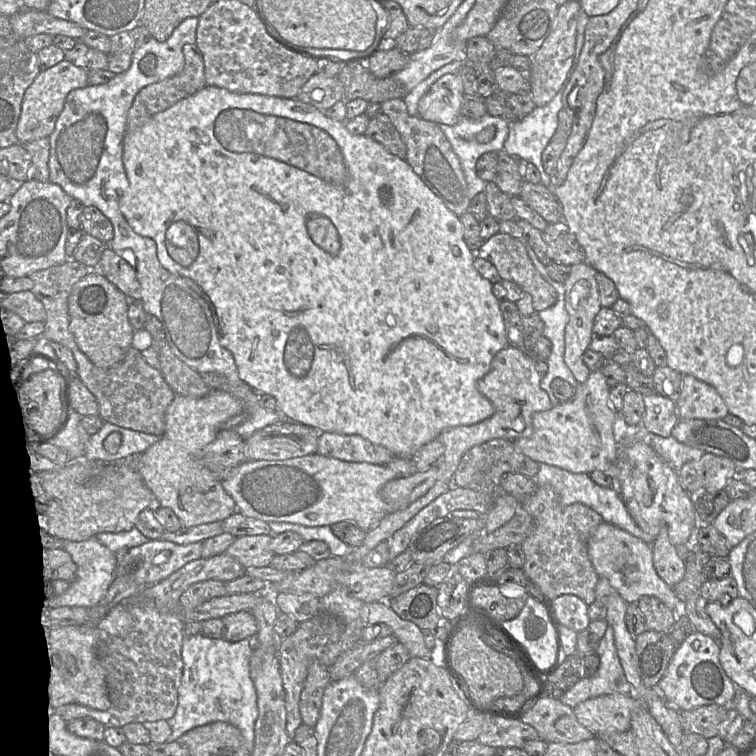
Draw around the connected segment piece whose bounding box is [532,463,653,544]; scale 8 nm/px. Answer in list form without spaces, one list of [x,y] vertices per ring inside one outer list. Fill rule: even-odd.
[[[541,463],[538,474],[532,480],[535,481],[538,487],[549,486],[563,506],[581,503],[596,511],[602,517],[603,522],[610,523],[643,540],[647,544],[652,543],[653,537],[645,533],[634,522],[618,490],[597,485],[588,474],[572,473],[556,466]]]

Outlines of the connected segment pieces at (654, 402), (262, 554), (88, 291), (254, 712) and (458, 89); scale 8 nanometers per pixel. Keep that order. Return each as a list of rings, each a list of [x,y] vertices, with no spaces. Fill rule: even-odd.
[[[657,393],[643,396],[645,414],[642,426],[650,433],[670,437],[672,430],[680,419],[676,403]]]
[[[271,535],[236,537],[225,552],[239,561],[245,569],[269,566],[275,556],[270,547],[272,538]]]
[[[97,267],[73,285],[68,307],[70,330],[88,358],[100,367],[112,367],[120,363],[132,346],[135,331],[128,319],[129,298]]]
[[[201,633],[184,637],[182,642],[183,674],[178,688],[178,706],[174,716],[168,719],[171,735],[167,742],[176,741],[189,730],[216,721],[229,723],[239,729],[250,754],[254,748],[254,726],[258,717],[257,693],[250,676],[249,660],[254,639],[246,638],[230,642],[224,638],[209,638]]]
[[[459,74],[440,77],[420,99],[419,116],[436,124],[454,125],[461,117],[465,94]]]

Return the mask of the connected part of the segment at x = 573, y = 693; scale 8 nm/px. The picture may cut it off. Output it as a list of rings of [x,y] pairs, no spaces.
[[[610,625],[599,642],[597,654],[600,658],[597,672],[591,677],[581,679],[567,690],[560,698],[563,704],[574,708],[585,700],[601,695],[633,695],[633,688],[625,677],[617,655],[614,632]]]

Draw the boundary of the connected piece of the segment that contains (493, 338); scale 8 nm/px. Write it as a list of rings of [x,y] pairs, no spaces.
[[[206,85],[206,86],[205,86],[205,87],[204,87],[204,88],[202,88],[202,89],[201,89],[201,90],[199,90],[199,91],[198,91],[198,92],[196,92],[196,93],[195,93],[195,94],[193,94],[193,95],[191,95],[191,96],[188,96],[188,97],[186,97],[186,98],[184,98],[184,99],[182,99],[182,100],[180,100],[180,101],[178,101],[178,102],[177,102],[177,103],[176,103],[176,104],[174,104],[174,105],[173,105],[173,106],[171,106],[171,107],[170,107],[170,108],[168,108],[168,109],[166,109],[166,110],[164,110],[164,111],[162,111],[162,112],[159,112],[159,113],[157,113],[157,114],[155,114],[155,115],[154,115],[154,116],[153,116],[153,117],[151,117],[151,118],[150,118],[150,119],[149,119],[149,121],[147,121],[147,122],[146,122],[146,123],[145,123],[145,124],[144,124],[144,125],[143,125],[143,126],[141,126],[141,127],[139,127],[139,128],[138,128],[138,129],[136,129],[136,130],[130,130],[130,131],[127,131],[127,130],[126,130],[126,133],[125,133],[125,135],[124,135],[124,138],[123,138],[123,143],[122,143],[122,159],[123,159],[123,164],[124,164],[124,168],[125,168],[125,171],[126,171],[126,174],[127,174],[127,177],[128,177],[128,179],[129,179],[129,186],[128,186],[128,188],[127,188],[127,190],[126,190],[126,191],[125,191],[125,192],[124,192],[124,193],[123,193],[123,194],[122,194],[122,195],[121,195],[121,196],[120,196],[120,198],[119,198],[119,208],[120,208],[120,211],[121,211],[121,212],[122,212],[122,214],[123,214],[123,215],[124,215],[124,217],[125,217],[125,219],[126,219],[126,220],[127,220],[127,222],[128,222],[128,223],[129,223],[129,225],[130,225],[130,226],[131,226],[131,227],[132,227],[132,229],[133,229],[133,230],[134,230],[134,231],[135,231],[135,232],[136,232],[136,233],[137,233],[137,234],[139,234],[139,235],[141,235],[141,236],[144,236],[144,237],[148,237],[148,238],[151,238],[151,239],[152,239],[152,240],[154,240],[154,241],[155,241],[155,243],[156,243],[156,246],[157,246],[157,256],[158,256],[158,259],[159,259],[159,261],[160,261],[160,264],[161,264],[161,265],[162,265],[162,266],[163,266],[163,267],[164,267],[164,268],[165,268],[165,269],[167,269],[167,270],[168,270],[168,271],[169,271],[169,272],[171,272],[171,273],[173,273],[173,274],[176,274],[176,275],[179,275],[179,276],[182,276],[182,277],[185,277],[185,278],[188,278],[188,279],[190,279],[190,280],[192,280],[192,281],[193,281],[193,282],[194,282],[194,283],[195,283],[195,284],[196,284],[196,285],[197,285],[197,286],[198,286],[198,288],[199,288],[199,290],[200,290],[200,291],[201,291],[201,293],[202,293],[202,294],[203,294],[203,295],[204,295],[204,296],[205,296],[205,297],[206,297],[206,299],[207,299],[207,301],[208,301],[208,303],[209,303],[209,305],[210,305],[210,307],[211,307],[211,309],[212,309],[212,311],[213,311],[213,314],[214,314],[214,315],[215,315],[215,324],[216,324],[216,327],[217,327],[217,331],[218,331],[218,334],[219,334],[219,338],[220,338],[220,344],[221,344],[221,345],[222,345],[222,346],[223,346],[223,347],[225,347],[225,348],[226,348],[226,349],[228,349],[228,350],[229,350],[229,351],[230,351],[230,352],[231,352],[231,354],[232,354],[232,355],[233,355],[233,357],[234,357],[234,360],[235,360],[235,364],[236,364],[236,366],[237,366],[237,370],[238,370],[238,375],[239,375],[239,378],[240,378],[240,379],[241,379],[241,380],[242,380],[242,381],[243,381],[243,382],[245,382],[245,383],[246,383],[246,384],[247,384],[247,385],[248,385],[248,386],[250,386],[250,387],[251,387],[251,388],[252,388],[252,389],[253,389],[253,390],[254,390],[254,391],[255,391],[255,392],[257,392],[257,393],[258,393],[258,394],[269,394],[269,395],[271,395],[271,396],[273,396],[273,397],[274,397],[274,398],[275,398],[275,399],[276,399],[276,404],[277,404],[277,409],[276,409],[276,411],[277,411],[277,412],[278,412],[278,413],[279,413],[279,414],[280,414],[280,415],[281,415],[281,416],[282,416],[282,417],[283,417],[283,418],[286,418],[286,419],[288,419],[288,420],[290,420],[290,421],[292,421],[292,422],[296,422],[296,423],[300,423],[300,424],[304,424],[304,425],[307,425],[307,426],[310,426],[310,427],[313,427],[313,428],[315,428],[315,429],[317,429],[317,430],[319,430],[319,433],[322,433],[322,432],[334,432],[334,433],[338,433],[338,434],[344,434],[344,435],[359,435],[359,436],[361,436],[361,437],[363,437],[363,438],[364,438],[364,439],[366,439],[366,440],[368,440],[368,441],[370,441],[370,442],[371,442],[371,443],[373,443],[373,444],[376,444],[376,445],[380,445],[380,446],[383,446],[383,447],[385,447],[385,448],[386,448],[386,449],[388,449],[388,450],[389,450],[389,451],[390,451],[390,452],[392,452],[392,453],[393,453],[393,454],[394,454],[394,456],[395,456],[395,457],[397,457],[397,458],[408,458],[408,459],[410,459],[410,458],[411,458],[411,456],[412,456],[412,455],[413,455],[413,454],[415,454],[415,453],[416,453],[416,452],[417,452],[417,451],[418,451],[418,450],[419,450],[419,449],[420,449],[420,448],[421,448],[421,447],[422,447],[422,446],[424,446],[424,445],[426,445],[426,444],[427,444],[427,443],[429,443],[429,442],[431,442],[431,441],[432,441],[432,440],[434,440],[434,439],[436,439],[436,438],[438,438],[438,437],[439,437],[439,436],[440,436],[440,434],[441,434],[441,433],[442,433],[442,431],[443,431],[443,430],[444,430],[444,429],[446,429],[446,428],[450,428],[450,427],[456,427],[456,426],[463,426],[463,425],[473,425],[473,424],[477,424],[477,423],[479,423],[479,422],[481,422],[481,421],[483,421],[483,420],[485,420],[485,419],[488,419],[488,418],[490,418],[490,417],[491,417],[491,416],[492,416],[492,415],[493,415],[493,414],[494,414],[494,407],[493,407],[493,405],[492,405],[492,403],[491,403],[491,402],[490,402],[490,401],[489,401],[489,400],[488,400],[488,399],[487,399],[487,398],[486,398],[486,397],[484,397],[484,396],[483,396],[483,395],[482,395],[482,394],[481,394],[481,393],[480,393],[480,392],[479,392],[479,390],[478,390],[478,388],[477,388],[477,383],[478,383],[478,381],[479,381],[479,380],[480,380],[480,379],[482,379],[482,378],[483,378],[483,377],[484,377],[484,376],[485,376],[485,375],[486,375],[486,374],[487,374],[487,373],[488,373],[488,372],[489,372],[489,370],[490,370],[490,366],[491,366],[491,362],[492,362],[492,360],[493,360],[493,358],[494,358],[494,356],[495,356],[495,355],[496,355],[496,354],[497,354],[497,353],[498,353],[498,352],[499,352],[499,351],[500,351],[500,350],[502,350],[502,349],[504,349],[504,348],[505,348],[505,347],[507,347],[507,346],[508,346],[508,345],[509,345],[509,344],[508,344],[508,340],[507,340],[507,336],[506,336],[506,332],[505,332],[505,326],[504,326],[504,321],[503,321],[503,316],[502,316],[502,312],[501,312],[501,310],[500,310],[500,301],[499,301],[499,300],[498,300],[498,299],[497,299],[497,298],[496,298],[496,297],[495,297],[495,296],[494,296],[494,294],[493,294],[493,292],[492,292],[492,286],[493,286],[493,283],[491,283],[491,282],[490,282],[490,281],[489,281],[489,280],[488,280],[488,279],[486,279],[486,278],[483,278],[483,277],[482,277],[482,276],[481,276],[481,275],[480,275],[480,274],[479,274],[479,272],[478,272],[478,271],[477,271],[477,270],[476,270],[476,269],[475,269],[475,268],[474,268],[474,266],[473,266],[473,261],[474,261],[474,258],[475,258],[475,257],[476,257],[476,255],[475,255],[475,254],[476,254],[476,253],[474,253],[474,252],[473,252],[473,251],[471,251],[471,250],[470,250],[470,249],[469,249],[469,248],[468,248],[468,247],[467,247],[467,244],[466,244],[466,243],[465,243],[465,241],[464,241],[464,238],[463,238],[463,225],[462,225],[462,223],[461,223],[461,221],[460,221],[460,219],[459,219],[459,217],[457,217],[457,216],[456,216],[456,215],[455,215],[455,214],[454,214],[454,213],[453,213],[453,212],[452,212],[452,211],[450,211],[450,210],[449,210],[449,209],[448,209],[448,208],[447,208],[447,207],[446,207],[446,206],[445,206],[445,204],[444,204],[444,202],[443,202],[443,201],[442,201],[442,200],[441,200],[441,198],[439,198],[439,197],[438,197],[438,196],[437,196],[437,195],[436,195],[436,194],[434,194],[434,193],[433,193],[433,192],[432,192],[432,191],[431,191],[431,190],[430,190],[430,188],[429,188],[429,187],[428,187],[428,186],[427,186],[427,185],[426,185],[426,184],[425,184],[425,183],[424,183],[424,182],[423,182],[423,181],[422,181],[422,179],[421,179],[421,178],[420,178],[420,177],[419,177],[419,176],[418,176],[418,175],[417,175],[417,174],[416,174],[416,173],[415,173],[415,172],[414,172],[414,171],[413,171],[413,169],[412,169],[412,168],[411,168],[411,166],[410,166],[410,165],[409,165],[409,164],[408,164],[408,163],[407,163],[407,162],[406,162],[406,160],[403,160],[403,159],[401,159],[401,158],[399,158],[399,157],[397,157],[397,156],[395,156],[395,155],[393,155],[393,154],[391,154],[391,153],[390,153],[390,152],[388,152],[388,151],[387,151],[387,150],[386,150],[386,149],[385,149],[385,148],[384,148],[384,147],[383,147],[383,146],[382,146],[382,145],[381,145],[381,144],[380,144],[380,143],[378,143],[378,142],[377,142],[377,141],[375,141],[375,140],[373,140],[373,139],[371,139],[371,138],[369,138],[369,137],[367,137],[367,136],[366,136],[366,135],[364,135],[364,134],[362,134],[362,135],[353,135],[353,134],[351,134],[351,133],[350,133],[350,132],[349,132],[349,131],[348,131],[348,130],[347,130],[347,128],[346,128],[346,126],[345,126],[345,122],[339,122],[339,121],[335,121],[335,120],[333,120],[333,119],[331,119],[331,118],[329,118],[329,117],[327,117],[327,116],[326,116],[326,115],[325,115],[325,114],[324,114],[324,113],[323,113],[323,112],[322,112],[322,111],[321,111],[321,110],[319,110],[319,109],[317,109],[317,108],[316,108],[316,107],[314,107],[314,106],[312,106],[312,105],[309,105],[309,104],[306,104],[306,103],[303,103],[303,102],[301,102],[301,101],[299,101],[299,100],[297,100],[297,99],[296,99],[296,98],[289,98],[289,99],[287,99],[287,98],[280,98],[280,97],[273,97],[273,96],[267,96],[267,95],[260,95],[260,94],[251,94],[251,93],[234,93],[234,92],[231,92],[231,91],[229,91],[229,90],[227,90],[227,89],[224,89],[224,88],[219,88],[219,87],[216,87],[216,86],[207,86],[207,85]]]

